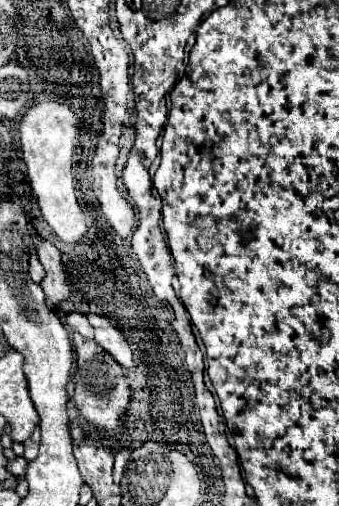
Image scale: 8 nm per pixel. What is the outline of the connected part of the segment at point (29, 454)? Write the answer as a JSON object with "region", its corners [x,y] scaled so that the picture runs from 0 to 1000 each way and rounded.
{"region":[[[106,844],[100,860],[71,875],[71,907],[77,907],[83,915],[106,907],[106,895],[112,895],[112,868],[118,868],[118,852],[112,852],[112,844]]]}

